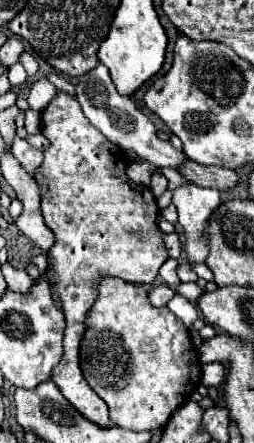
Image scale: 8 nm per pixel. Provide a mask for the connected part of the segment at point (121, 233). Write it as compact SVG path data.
M58 91L42 111L42 135L46 135L50 147L44 151L44 163L36 173L36 181L42 193L44 223L56 235L56 243L50 249L52 273L44 273L42 277L54 283L66 317L64 355L52 371L52 381L80 415L100 427L110 427L108 407L84 383L80 371L78 349L80 335L84 333L84 315L92 307L96 283L104 275L122 277L128 283L152 285L160 265L168 259L162 231L156 225L158 207L148 187L136 185L126 177L126 153L114 143L108 143L88 123L80 103L64 91Z

